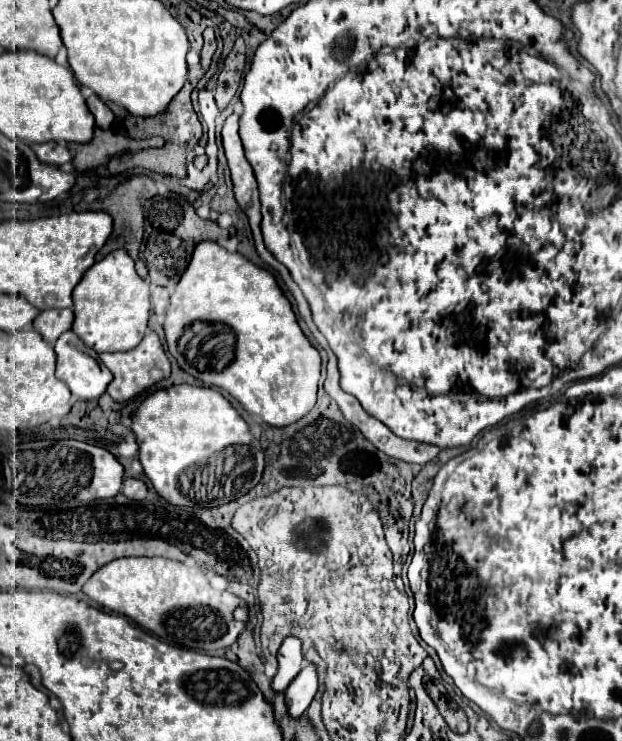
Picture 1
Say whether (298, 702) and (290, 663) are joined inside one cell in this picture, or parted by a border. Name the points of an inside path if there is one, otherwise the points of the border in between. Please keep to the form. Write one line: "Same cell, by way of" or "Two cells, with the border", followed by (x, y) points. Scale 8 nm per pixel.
Two cells, with the border (284, 694), (291, 681), (301, 672), (305, 662)

